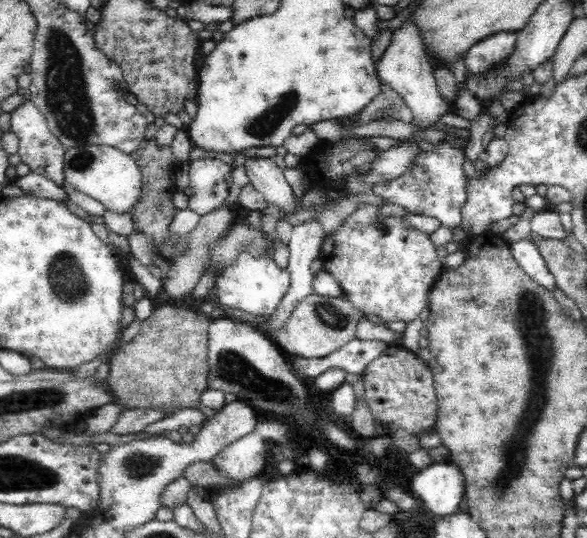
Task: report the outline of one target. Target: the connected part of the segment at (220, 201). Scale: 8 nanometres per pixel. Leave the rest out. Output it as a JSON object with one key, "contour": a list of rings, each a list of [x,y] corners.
{"contour":[[[211,158],[195,160],[190,166],[189,178],[192,191],[191,196],[188,196],[188,207],[203,216],[224,205],[231,190],[232,168],[221,160]]]}

